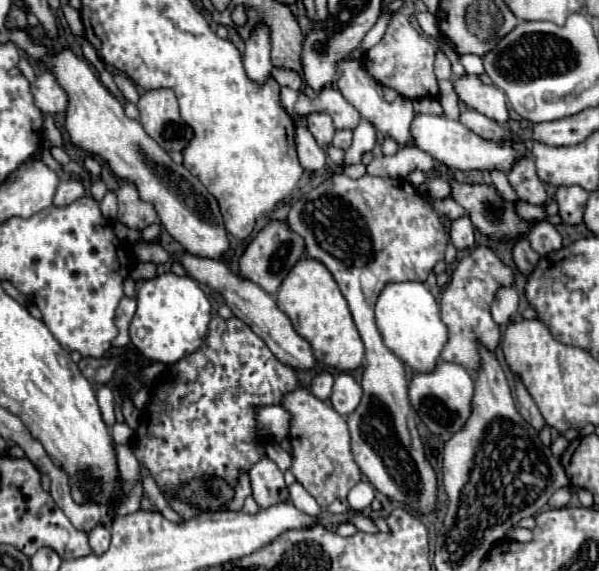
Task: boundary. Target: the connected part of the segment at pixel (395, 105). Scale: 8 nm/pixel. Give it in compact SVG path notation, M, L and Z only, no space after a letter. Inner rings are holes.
M343 58L341 62L337 62L337 70L339 70L337 88L347 98L347 102L353 104L363 118L371 120L379 132L383 132L389 138L397 140L401 146L413 146L413 138L409 134L409 126L411 126L411 120L413 120L415 112L413 112L411 100L403 98L403 96L397 96L395 102L391 102L391 104L385 102L383 86L379 82L375 82L375 78L371 74L367 74L361 58Z

